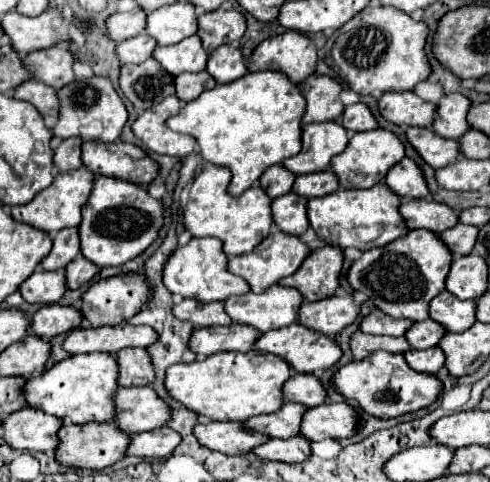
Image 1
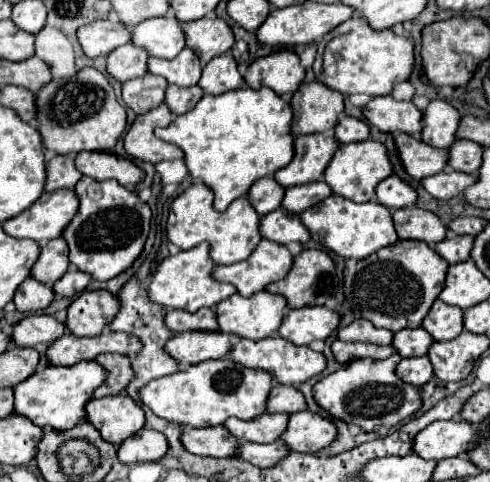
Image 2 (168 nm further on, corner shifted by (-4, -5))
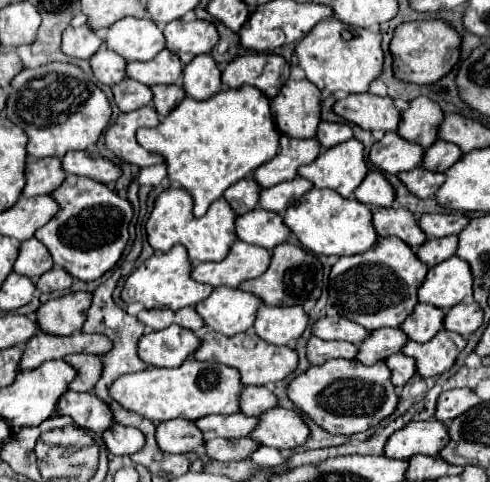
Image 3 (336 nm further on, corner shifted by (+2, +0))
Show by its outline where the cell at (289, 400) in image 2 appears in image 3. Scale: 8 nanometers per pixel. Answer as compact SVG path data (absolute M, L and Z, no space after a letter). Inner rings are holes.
M245 386L241 390L241 414L259 416L261 412L265 412L273 406L277 406L277 400L271 390L267 390L263 386Z

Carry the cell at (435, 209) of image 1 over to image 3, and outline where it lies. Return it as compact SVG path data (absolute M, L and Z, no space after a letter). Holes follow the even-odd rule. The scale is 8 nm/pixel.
M389 206L389 208L377 208L373 212L373 228L381 238L385 236L397 236L405 244L409 244L413 250L417 250L427 236L421 232L417 226L417 218L399 206Z

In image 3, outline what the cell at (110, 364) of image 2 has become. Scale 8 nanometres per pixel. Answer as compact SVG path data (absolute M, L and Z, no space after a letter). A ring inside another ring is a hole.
M69 354L63 360L77 370L77 376L69 382L69 390L93 392L93 386L101 376L101 358L93 354Z

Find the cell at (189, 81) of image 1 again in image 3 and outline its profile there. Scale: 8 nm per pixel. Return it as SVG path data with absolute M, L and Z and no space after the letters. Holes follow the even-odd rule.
M153 86L153 108L157 110L159 116L165 116L177 106L183 98L185 92L179 86Z

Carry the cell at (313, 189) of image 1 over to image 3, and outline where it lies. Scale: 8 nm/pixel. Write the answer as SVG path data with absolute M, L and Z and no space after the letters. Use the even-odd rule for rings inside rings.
M301 176L281 182L273 188L259 192L259 208L283 214L293 202L297 202L297 198L301 198L311 188L313 188L313 184L309 184L309 180L305 180Z

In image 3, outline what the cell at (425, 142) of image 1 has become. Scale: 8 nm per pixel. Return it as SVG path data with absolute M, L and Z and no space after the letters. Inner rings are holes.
M387 132L381 142L375 142L369 152L369 160L375 168L389 174L413 170L423 160L423 148L415 142L405 142L397 132Z

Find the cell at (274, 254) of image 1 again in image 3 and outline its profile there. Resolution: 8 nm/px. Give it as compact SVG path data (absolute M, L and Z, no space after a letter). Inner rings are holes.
M237 240L221 262L203 262L193 266L193 280L209 286L237 288L241 282L261 276L269 266L269 250Z

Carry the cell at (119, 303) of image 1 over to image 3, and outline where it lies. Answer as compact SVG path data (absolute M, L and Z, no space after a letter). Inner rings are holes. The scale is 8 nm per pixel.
M69 292L61 298L41 304L39 310L35 312L37 316L35 322L39 330L45 334L69 336L81 330L89 304L91 304L89 292Z

